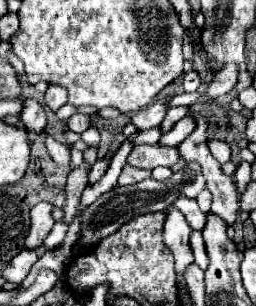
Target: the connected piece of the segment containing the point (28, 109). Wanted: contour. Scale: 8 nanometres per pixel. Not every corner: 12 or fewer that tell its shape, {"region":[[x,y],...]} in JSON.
{"region":[[24,98],[22,124],[40,132],[46,126],[46,112],[34,98]]}

